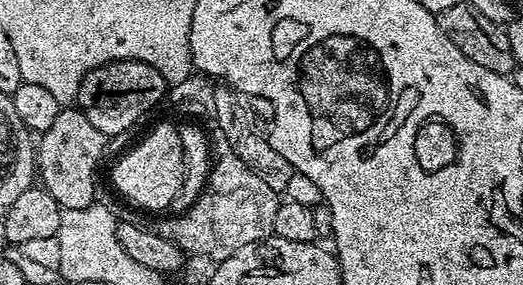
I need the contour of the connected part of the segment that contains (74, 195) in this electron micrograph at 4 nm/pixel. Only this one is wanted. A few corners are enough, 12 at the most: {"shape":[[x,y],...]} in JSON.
{"shape":[[66,106],[36,144],[62,209],[95,203],[108,138]]}

